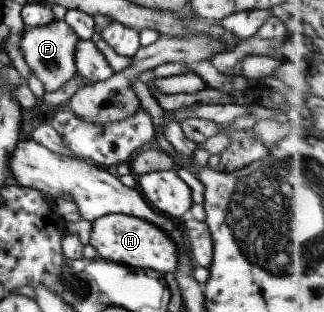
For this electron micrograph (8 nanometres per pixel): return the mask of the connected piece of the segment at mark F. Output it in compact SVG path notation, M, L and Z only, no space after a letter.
M62 20L54 21L40 25L22 27L22 35L18 41L18 51L21 53L22 59L26 62L29 71L40 80L44 93L56 92L60 86L67 80L70 80L76 73L74 68L74 54L78 37L68 24Z

